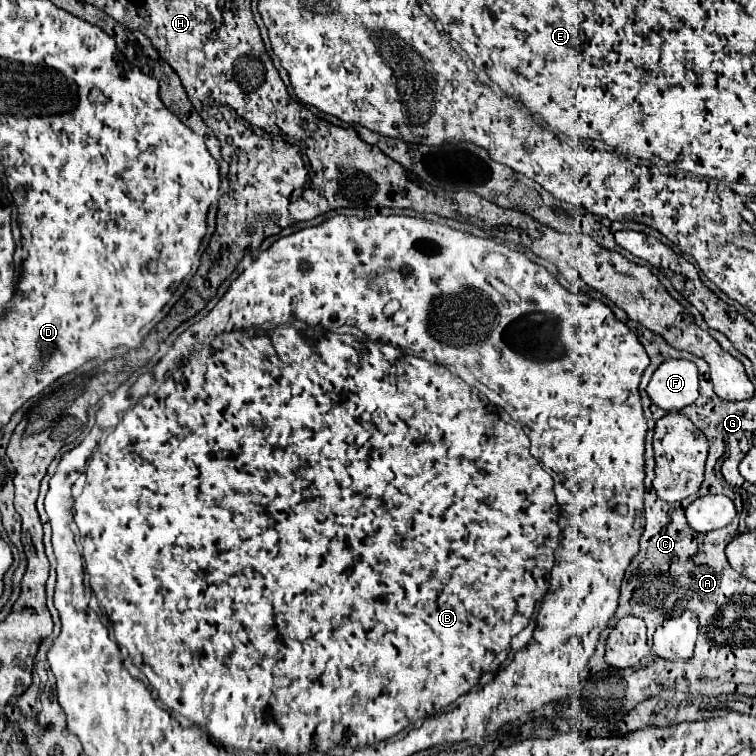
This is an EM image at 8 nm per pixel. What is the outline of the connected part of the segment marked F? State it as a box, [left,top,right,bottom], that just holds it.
[648,360,698,412]

